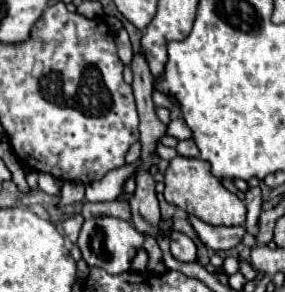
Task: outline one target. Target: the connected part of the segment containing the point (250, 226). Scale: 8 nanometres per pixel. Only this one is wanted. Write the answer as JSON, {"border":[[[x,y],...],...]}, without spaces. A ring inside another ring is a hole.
{"border":[[[249,187],[249,191],[245,195],[247,195],[247,199],[245,199],[245,205],[247,205],[247,223],[245,223],[245,227],[251,235],[257,235],[257,219],[259,219],[263,203],[261,189],[259,187]]]}

